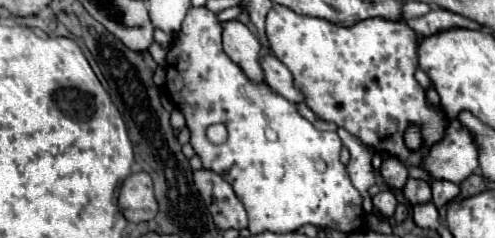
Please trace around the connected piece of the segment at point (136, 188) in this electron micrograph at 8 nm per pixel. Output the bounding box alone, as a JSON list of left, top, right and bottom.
[117,171,159,221]

